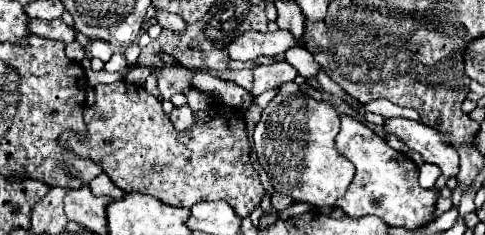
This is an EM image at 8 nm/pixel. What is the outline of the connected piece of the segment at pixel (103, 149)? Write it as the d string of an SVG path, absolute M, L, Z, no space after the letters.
M120 80L116 84L96 86L94 104L84 108L84 122L88 128L88 136L86 138L62 136L60 144L74 154L94 160L110 176L110 180L126 194L128 192L148 194L162 200L164 204L178 206L178 208L190 208L202 200L226 200L230 202L234 212L238 212L238 216L242 218L250 216L252 210L260 206L264 198L264 188L260 184L258 172L250 162L250 142L248 142L242 112L226 104L214 102L210 104L208 110L194 112L194 118L196 118L194 128L186 132L178 132L170 124L156 96L146 92L144 86L128 84Z

